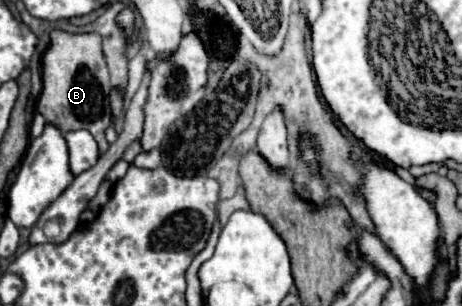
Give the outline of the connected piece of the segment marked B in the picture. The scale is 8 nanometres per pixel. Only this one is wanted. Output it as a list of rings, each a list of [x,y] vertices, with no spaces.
[[[53,30],[51,48],[43,54],[43,90],[37,102],[37,112],[43,114],[45,120],[57,126],[61,132],[79,130],[79,128],[89,130],[99,142],[99,152],[103,154],[109,148],[105,140],[105,130],[113,124],[109,92],[111,92],[111,82],[109,82],[109,70],[101,52],[101,36],[99,34],[67,34],[63,30]]]

